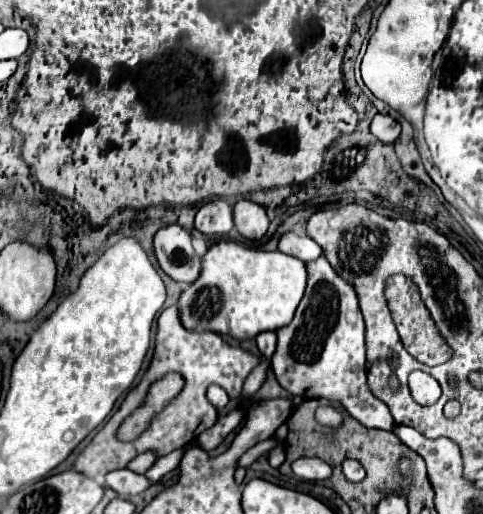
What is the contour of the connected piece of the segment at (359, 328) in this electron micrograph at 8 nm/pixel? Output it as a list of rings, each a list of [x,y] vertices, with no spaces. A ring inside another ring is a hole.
[[[324,256],[308,262],[306,268],[308,286],[294,320],[276,332],[278,346],[270,364],[280,386],[294,396],[338,402],[352,418],[368,428],[392,430],[394,420],[388,406],[374,398],[366,384],[364,320],[354,288],[332,270]]]

